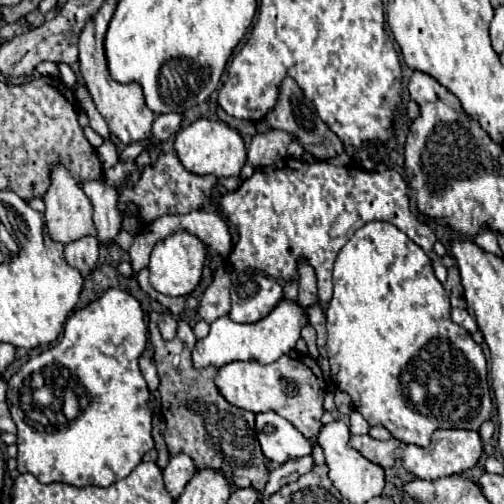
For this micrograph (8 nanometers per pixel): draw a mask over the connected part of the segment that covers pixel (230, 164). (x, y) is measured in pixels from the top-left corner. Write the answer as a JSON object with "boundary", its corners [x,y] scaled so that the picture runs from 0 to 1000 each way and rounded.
{"boundary":[[[409,234],[381,242],[349,270],[345,294],[349,302],[357,302],[357,321],[365,325],[365,333],[393,349],[409,349],[409,345],[433,353],[476,349],[476,337],[488,325],[488,290],[480,270],[444,242],[425,242]]]}

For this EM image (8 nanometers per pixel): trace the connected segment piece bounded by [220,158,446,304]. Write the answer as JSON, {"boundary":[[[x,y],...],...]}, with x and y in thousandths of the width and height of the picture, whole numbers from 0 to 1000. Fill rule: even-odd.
{"boundary":[[[563,313],[556,325],[544,325],[532,333],[528,329],[512,333],[492,357],[484,357],[476,365],[472,377],[448,385],[437,397],[437,409],[440,409],[444,429],[456,433],[456,440],[472,452],[472,476],[464,480],[464,492],[452,512],[452,520],[460,524],[464,536],[476,540],[488,532],[508,532],[520,544],[540,548],[548,556],[571,556],[571,552],[579,556],[591,548],[587,516],[595,508],[603,508],[627,536],[631,595],[639,603],[651,603],[659,591],[659,532],[663,532],[671,500],[714,448],[722,448],[726,440],[738,440],[738,437],[766,437],[766,440],[782,444],[790,456],[798,456],[810,472],[817,472],[853,508],[865,552],[873,560],[885,556],[885,532],[877,524],[877,512],[869,512],[865,500],[857,496],[857,488],[861,488],[857,472],[865,472],[865,468],[853,456],[853,448],[845,448],[817,425],[813,401],[810,401],[810,365],[786,337],[726,341],[726,337],[710,337],[698,329],[663,329],[655,321],[611,325],[599,313],[595,317]]]}

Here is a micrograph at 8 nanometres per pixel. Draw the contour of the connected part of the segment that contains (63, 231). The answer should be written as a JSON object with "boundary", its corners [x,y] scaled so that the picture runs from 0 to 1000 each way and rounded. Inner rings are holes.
{"boundary":[[[111,321],[99,329],[99,369],[87,385],[87,405],[91,405],[91,452],[103,476],[135,484],[143,476],[155,476],[163,468],[190,468],[190,452],[183,440],[183,401],[159,373],[159,365],[143,353],[143,345],[131,337],[127,325]]]}

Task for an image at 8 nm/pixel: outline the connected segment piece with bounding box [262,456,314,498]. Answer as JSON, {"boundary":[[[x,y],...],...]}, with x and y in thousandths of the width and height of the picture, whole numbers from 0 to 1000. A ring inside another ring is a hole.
{"boundary":[[[603,905],[595,913],[571,913],[567,921],[544,929],[536,937],[536,952],[520,976],[520,988],[524,984],[540,984],[540,976],[552,976],[563,960],[575,960],[575,956],[587,956],[603,937],[615,937],[623,925],[619,917],[619,905]]]}

